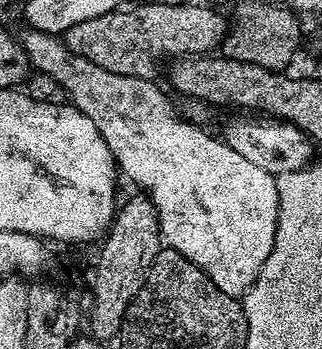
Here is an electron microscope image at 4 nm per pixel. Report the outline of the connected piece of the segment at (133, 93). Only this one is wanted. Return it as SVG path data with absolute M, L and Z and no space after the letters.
M32 29L26 32L23 46L30 64L38 72L53 77L62 86L72 106L95 121L95 129L99 129L103 141L107 141L120 174L138 183L141 186L138 188L151 196L157 209L157 220L161 223L162 240L172 250L187 257L187 261L203 269L203 273L207 273L223 293L244 296L256 282L275 245L279 201L277 176L267 173L267 169L259 169L259 165L251 165L251 161L235 153L224 138L217 136L216 139L203 128L180 119L172 101L156 87L156 82L111 73L87 61L87 57L79 57L56 35Z

